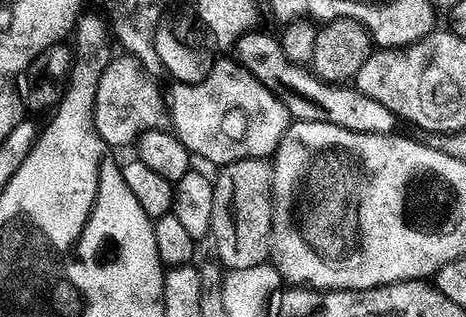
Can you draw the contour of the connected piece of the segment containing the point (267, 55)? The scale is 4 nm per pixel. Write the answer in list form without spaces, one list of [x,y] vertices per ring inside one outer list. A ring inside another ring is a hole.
[[[260,30],[241,34],[233,46],[233,56],[239,65],[253,78],[263,83],[267,89],[276,93],[283,100],[295,120],[326,120],[330,124],[341,126],[354,132],[372,132],[373,134],[391,134],[400,127],[401,121],[394,116],[381,102],[373,102],[361,94],[354,86],[327,84],[306,67],[289,62],[285,50],[278,39],[266,36]],[[235,52],[235,53],[234,53]]]

